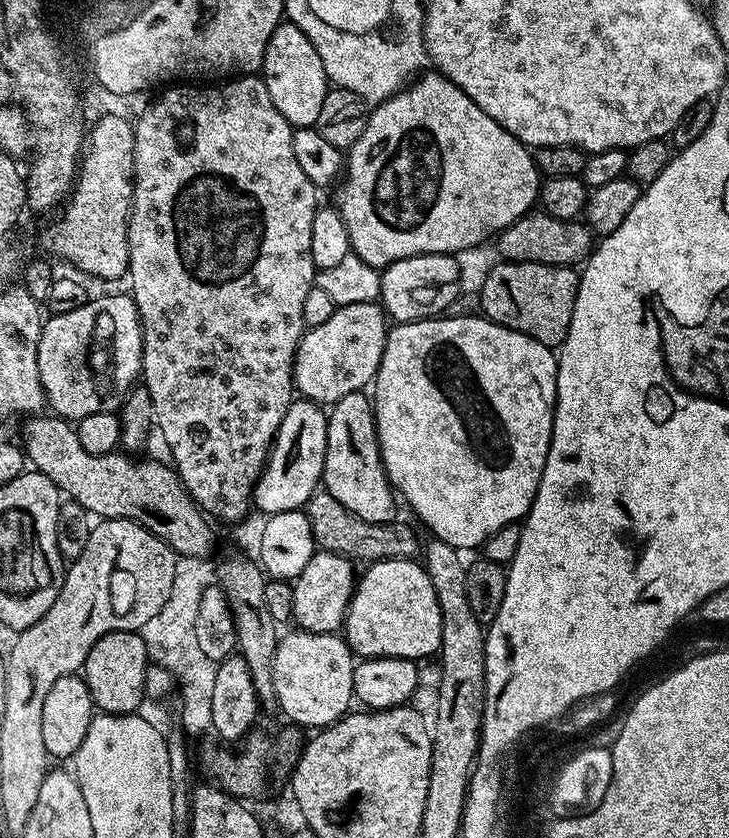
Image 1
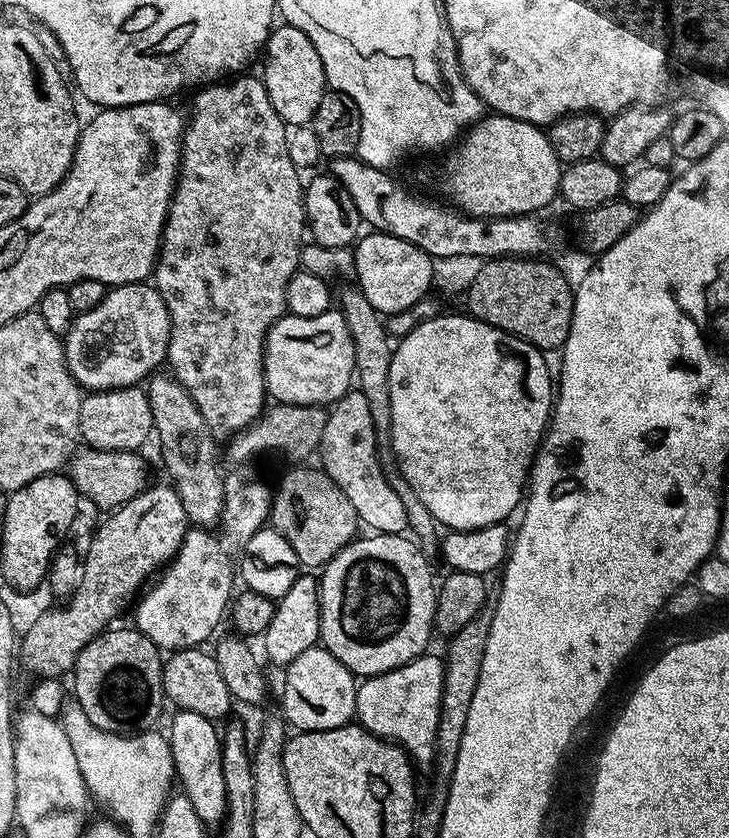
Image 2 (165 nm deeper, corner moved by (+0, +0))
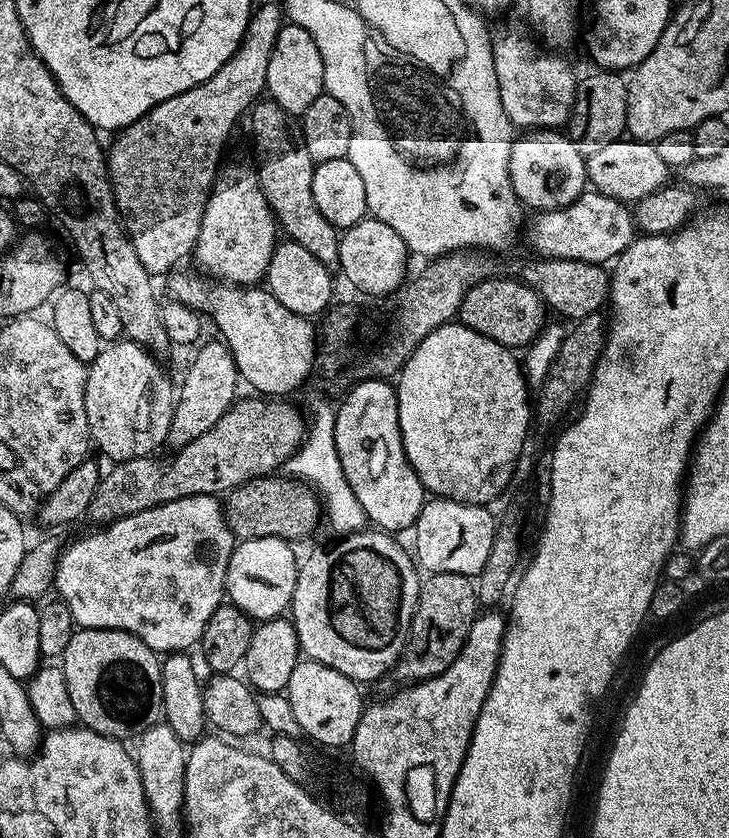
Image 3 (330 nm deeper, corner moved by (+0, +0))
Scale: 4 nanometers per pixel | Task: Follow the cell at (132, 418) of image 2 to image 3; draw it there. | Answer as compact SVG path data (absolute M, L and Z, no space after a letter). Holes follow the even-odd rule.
M121 338L115 342L109 343L107 346L101 347L98 358L94 358L94 362L87 365L88 377L86 378L86 390L84 391L84 401L86 402L86 422L88 423L88 434L93 445L100 447L100 452L104 456L109 456L109 461L119 462L121 460L133 460L139 456L152 456L155 448L159 444L163 445L168 438L170 430L170 422L172 421L172 405L174 403L174 380L164 373L164 368L159 364L157 357L148 349L143 348L141 344L135 344L133 340Z

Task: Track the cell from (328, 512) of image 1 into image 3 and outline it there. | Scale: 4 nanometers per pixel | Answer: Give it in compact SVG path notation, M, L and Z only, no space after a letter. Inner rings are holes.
M259 476L233 488L223 497L224 517L237 541L278 536L281 540L297 542L303 536L310 535L319 520L321 523L322 505L316 493L301 480L281 476Z

